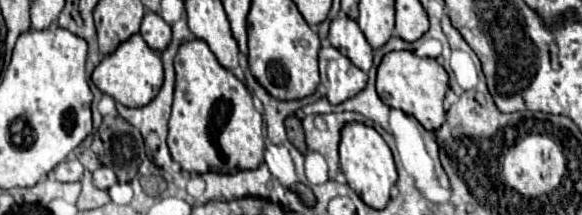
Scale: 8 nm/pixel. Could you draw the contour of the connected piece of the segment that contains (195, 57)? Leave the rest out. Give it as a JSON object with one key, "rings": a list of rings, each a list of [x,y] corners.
{"rings":[[[194,38],[182,42],[174,58],[176,70],[176,88],[174,88],[174,106],[168,130],[168,148],[172,160],[180,164],[182,170],[190,174],[202,172],[222,172],[234,174],[238,170],[256,168],[264,160],[264,132],[262,132],[262,114],[256,112],[252,104],[252,94],[230,70],[226,70],[204,40]]]}

